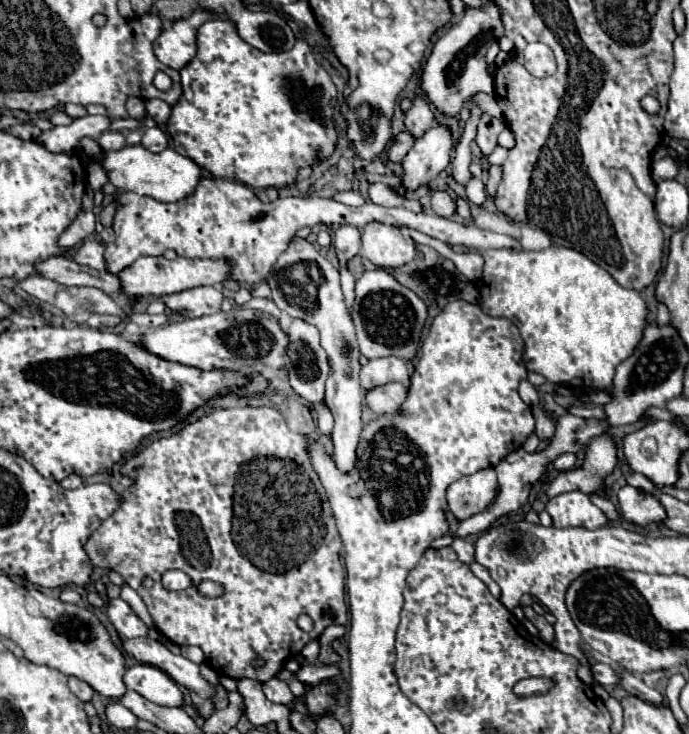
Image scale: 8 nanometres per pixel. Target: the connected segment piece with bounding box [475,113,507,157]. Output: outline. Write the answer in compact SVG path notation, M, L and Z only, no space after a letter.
M487 113L481 115L479 127L477 127L477 139L475 141L477 141L477 145L479 145L479 149L483 151L485 157L489 157L493 153L493 143L497 143L497 137L499 137L499 133L505 127L507 125L505 125L503 119L495 119L495 117L487 115Z

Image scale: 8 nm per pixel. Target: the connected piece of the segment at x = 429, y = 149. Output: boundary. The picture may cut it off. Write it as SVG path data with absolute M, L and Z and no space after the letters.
M433 125L419 137L413 149L403 159L403 185L407 189L417 189L435 179L443 169L447 169L453 151L453 135L449 125Z

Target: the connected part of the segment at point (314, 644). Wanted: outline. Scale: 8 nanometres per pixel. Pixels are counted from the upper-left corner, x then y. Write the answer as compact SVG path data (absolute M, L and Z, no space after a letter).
M313 639L305 645L305 649L301 651L301 655L305 657L307 663L315 663L317 661L317 655L319 655L319 639Z

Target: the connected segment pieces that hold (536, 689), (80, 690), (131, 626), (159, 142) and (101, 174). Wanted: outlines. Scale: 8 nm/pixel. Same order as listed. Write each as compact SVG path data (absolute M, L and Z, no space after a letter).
M523 679L515 685L517 695L533 695L533 693L545 693L551 687L549 679Z
M69 677L69 689L71 689L81 701L91 701L93 689L91 689L85 681L81 681L81 679L77 679L77 677Z
M121 597L109 601L107 615L109 615L109 621L115 625L115 629L121 637L143 637L143 635L147 635L147 625L141 623L141 619L137 619L137 615L133 615L133 609Z
M161 127L145 129L145 131L143 131L143 141L141 141L141 145L143 145L145 149L153 151L153 153L159 153L159 151L163 151L163 149L169 145L167 133L165 133Z
M99 163L89 165L89 169L87 169L87 185L89 185L93 191L99 191L105 183L107 183L107 175L105 175L105 171L101 169L101 165L99 165Z

